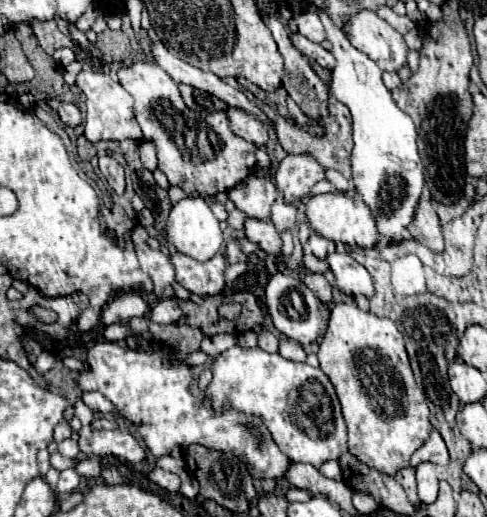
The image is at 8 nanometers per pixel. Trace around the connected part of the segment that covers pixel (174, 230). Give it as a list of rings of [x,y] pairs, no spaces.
[[[184,198],[178,204],[174,204],[170,210],[170,218],[166,224],[166,240],[178,252],[182,252],[198,262],[206,262],[222,248],[224,236],[220,230],[220,222],[214,218],[210,206],[202,198]]]

